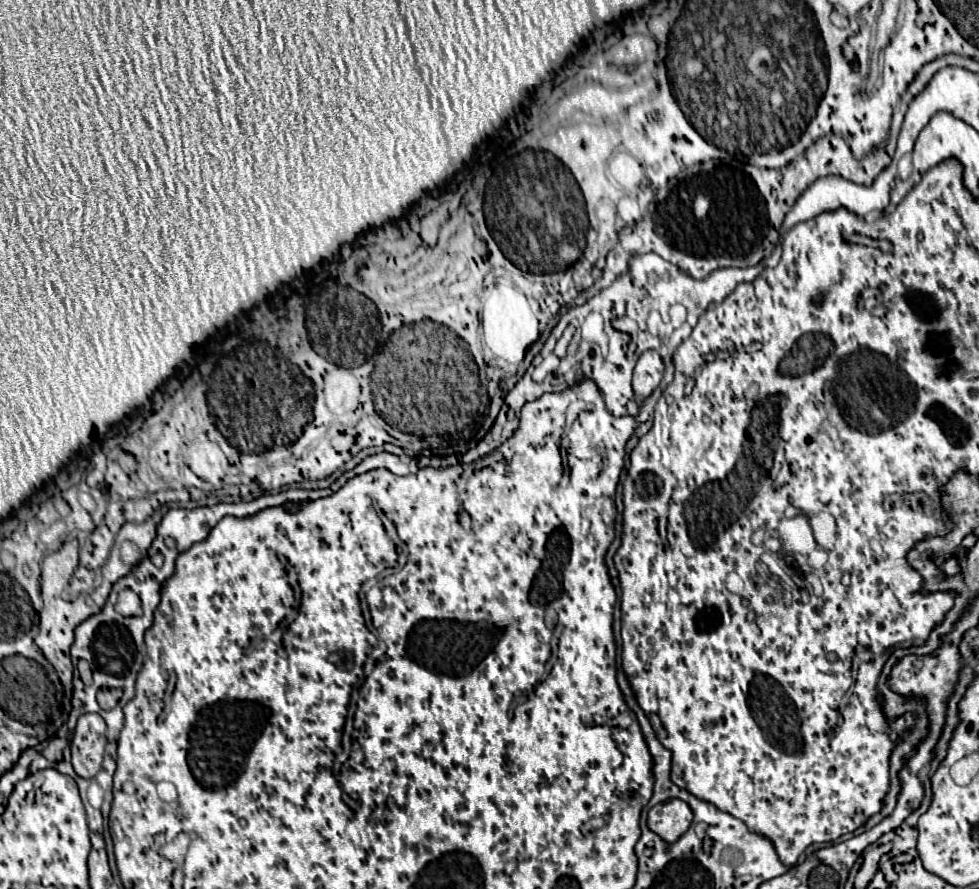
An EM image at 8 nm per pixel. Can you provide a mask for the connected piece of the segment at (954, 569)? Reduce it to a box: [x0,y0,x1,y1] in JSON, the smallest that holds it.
[943,555,961,577]

